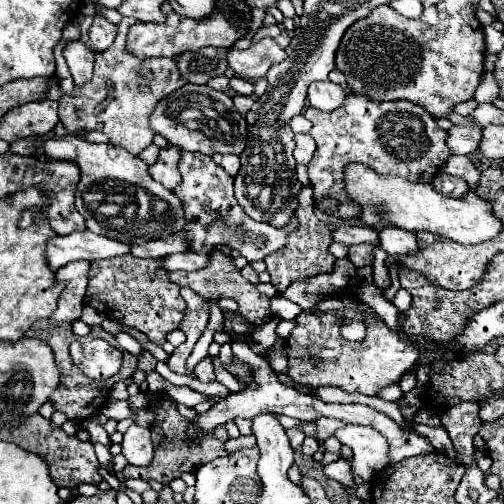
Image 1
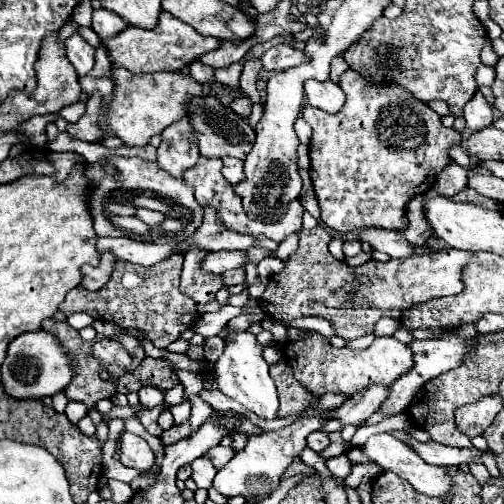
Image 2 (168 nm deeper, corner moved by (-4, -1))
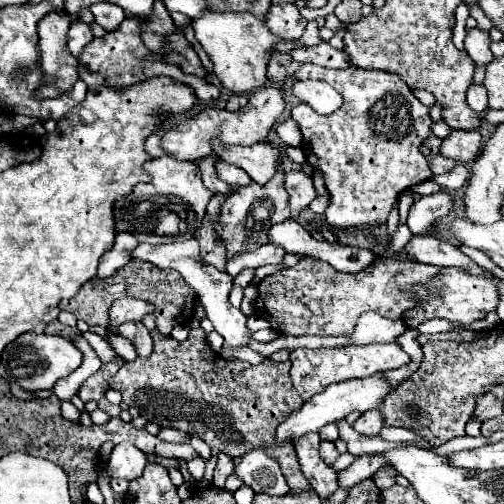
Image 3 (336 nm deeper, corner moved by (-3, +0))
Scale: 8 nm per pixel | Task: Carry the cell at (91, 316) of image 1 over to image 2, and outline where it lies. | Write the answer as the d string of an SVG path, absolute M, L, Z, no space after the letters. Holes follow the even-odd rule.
M75 313L67 317L67 323L76 330L91 326L94 318L86 313Z

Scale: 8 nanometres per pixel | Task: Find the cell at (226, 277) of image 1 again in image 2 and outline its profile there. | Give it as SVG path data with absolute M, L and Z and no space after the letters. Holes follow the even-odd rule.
M232 269L232 271L226 271L222 277L224 277L224 287L231 287L245 280L245 271L244 269Z

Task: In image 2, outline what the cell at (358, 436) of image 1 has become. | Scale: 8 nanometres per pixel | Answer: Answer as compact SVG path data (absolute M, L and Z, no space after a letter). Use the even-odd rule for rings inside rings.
M380 433L380 435L372 435L366 445L362 447L364 453L376 463L380 465L382 469L386 471L394 471L396 475L400 475L402 479L406 479L418 493L424 493L428 497L436 497L436 499L450 499L452 497L452 479L448 475L448 471L444 467L434 467L434 465L428 465L412 447L408 447L406 443L394 439L392 435L388 433Z

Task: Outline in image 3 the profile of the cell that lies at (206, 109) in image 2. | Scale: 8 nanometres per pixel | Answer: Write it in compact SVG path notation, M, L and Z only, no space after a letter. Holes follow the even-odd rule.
M215 136L211 140L211 148L221 160L225 160L237 168L243 168L251 176L251 180L255 180L259 184L265 184L279 168L281 152L277 148L273 148L271 144L229 146L219 136Z

